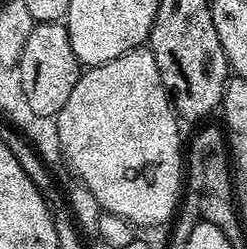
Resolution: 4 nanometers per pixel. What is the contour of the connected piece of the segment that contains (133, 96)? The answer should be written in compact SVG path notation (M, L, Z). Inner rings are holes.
M148 45L136 46L131 52L111 60L107 64L90 66L82 73L80 80L71 91L71 97L67 104L57 113L55 119L55 142L60 147L64 161L69 162L72 172L95 196L100 209L106 214L114 214L123 220L127 220L135 228L141 226L161 226L172 223L179 209L179 203L183 197L183 138L181 142L181 130L177 127L178 115L173 109L173 103L169 93L165 91L163 80L159 76L159 68L155 64L155 56L149 50Z

